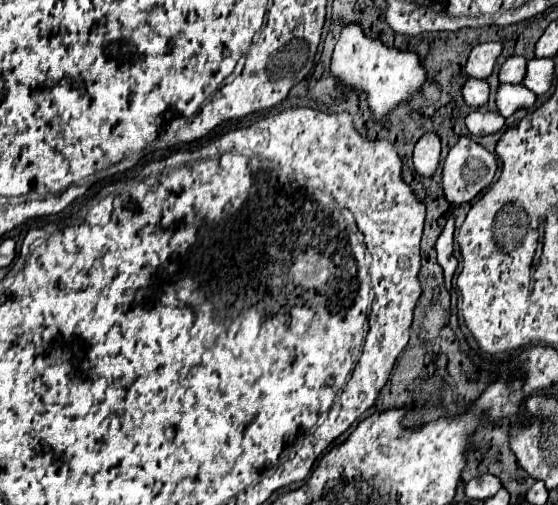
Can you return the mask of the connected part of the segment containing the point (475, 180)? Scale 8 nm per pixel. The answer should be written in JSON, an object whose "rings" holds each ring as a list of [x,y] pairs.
{"rings":[[[459,138],[457,144],[449,150],[443,162],[443,170],[441,170],[441,186],[443,186],[445,198],[451,204],[471,202],[477,194],[481,194],[483,190],[491,186],[495,170],[497,170],[497,160],[491,152],[487,152],[481,144],[473,142],[471,138]]]}

